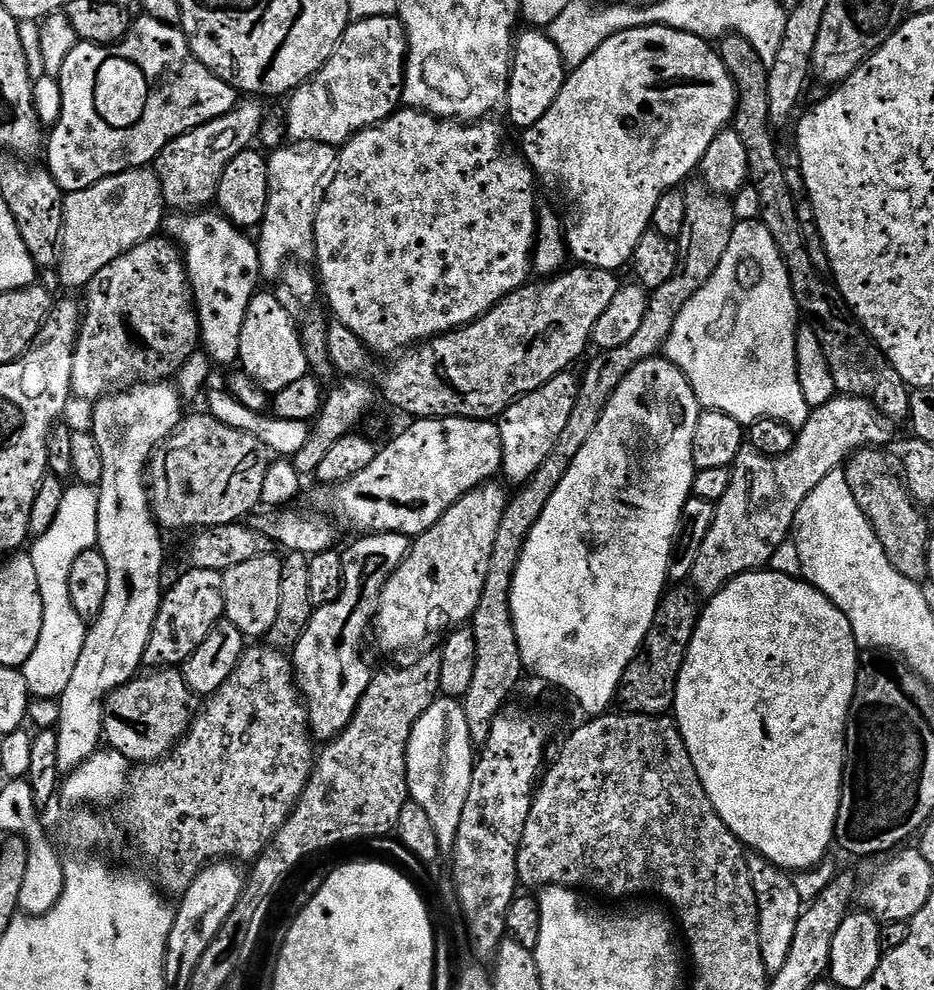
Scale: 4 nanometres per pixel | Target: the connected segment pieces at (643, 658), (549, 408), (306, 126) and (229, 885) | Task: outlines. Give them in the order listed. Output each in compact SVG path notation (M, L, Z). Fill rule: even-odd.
M677 583L665 591L654 614L654 622L644 639L644 645L626 666L620 679L618 704L624 707L621 709L625 713L637 716L662 716L672 712L676 679L686 658L686 650L696 629L701 607L701 597L696 589L687 583Z
M571 371L559 372L538 390L515 400L498 417L502 438L502 476L513 486L524 484L538 474L538 466L550 458L550 450L554 450L562 430L566 430L566 422L570 422L570 413L574 410L580 389L579 379L572 375Z
M399 15L353 19L342 34L334 54L311 80L291 93L288 104L289 141L301 145L330 144L343 146L363 128L372 128L388 119L404 99L404 65L408 59L408 35Z
M213 862L200 871L188 888L183 889L180 905L175 905L174 926L168 939L166 964L169 969L184 967L191 969L200 961L200 956L210 946L210 942L222 930L222 922L230 918L230 910L242 898L246 879L245 873L239 872L232 862Z

